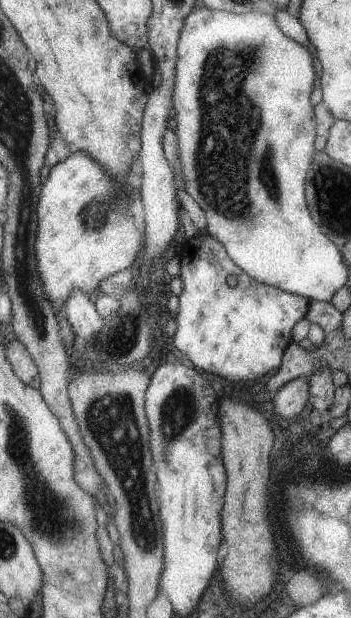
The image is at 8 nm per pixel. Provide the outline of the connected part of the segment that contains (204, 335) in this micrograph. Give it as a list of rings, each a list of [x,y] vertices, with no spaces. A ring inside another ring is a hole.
[[[203,234],[193,238],[182,248],[181,280],[183,292],[179,294],[178,330],[173,337],[179,356],[189,361],[194,368],[221,376],[231,382],[248,382],[266,375],[283,363],[283,352],[291,344],[293,326],[303,320],[311,310],[311,300],[296,293],[262,284],[249,277],[231,257],[224,245],[215,237]]]

